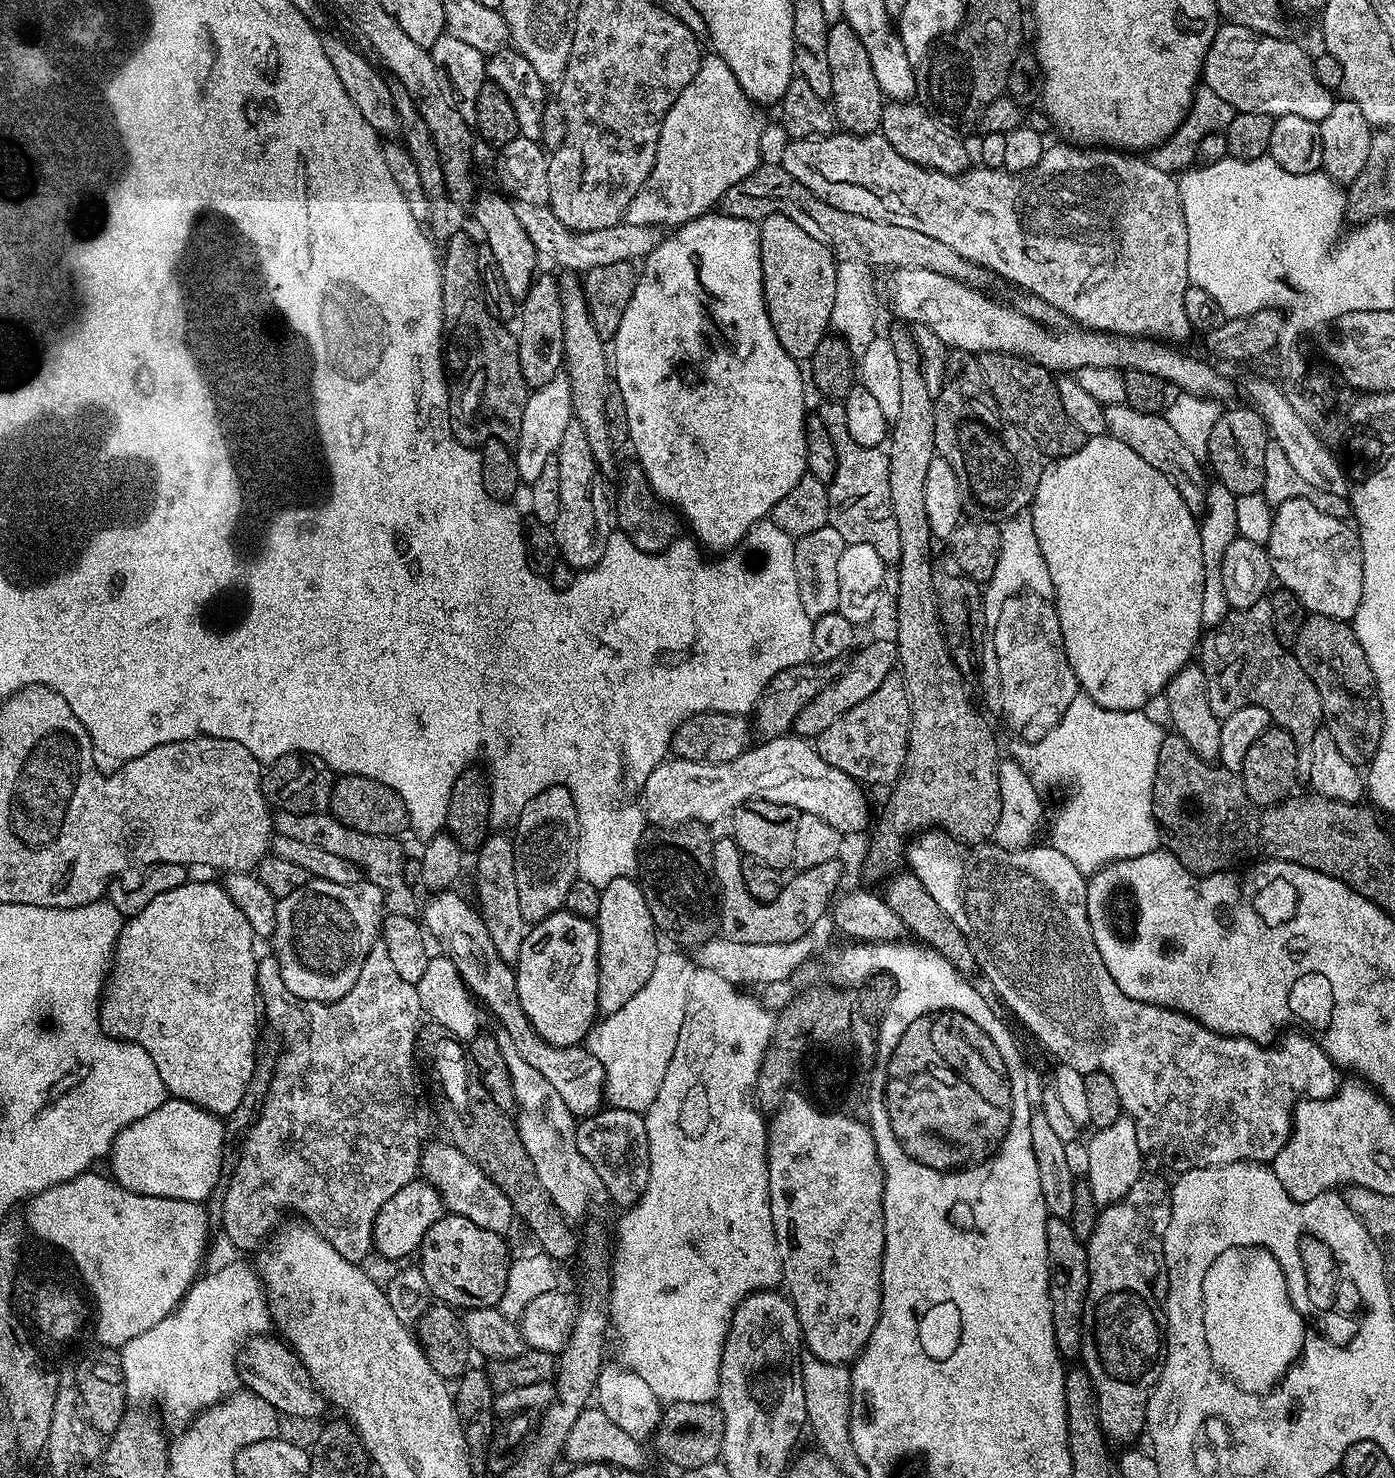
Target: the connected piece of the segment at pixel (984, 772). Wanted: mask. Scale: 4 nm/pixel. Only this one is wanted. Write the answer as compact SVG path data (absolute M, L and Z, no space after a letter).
M907 327L896 328L890 332L890 339L894 346L894 354L898 357L898 371L902 377L901 383L901 409L898 412L898 418L891 421L890 424L890 443L887 445L886 451L888 461L890 462L890 500L894 506L894 522L898 522L898 538L902 545L902 554L900 555L900 563L896 576L896 633L894 639L896 641L896 655L898 657L898 668L902 673L906 686L908 687L908 697L910 698L910 706L912 707L912 729L910 730L910 738L908 739L908 749L906 750L906 762L904 768L900 771L900 777L891 785L892 797L888 800L888 817L884 820L884 825L880 828L880 833L872 840L872 849L868 852L868 857L864 860L864 872L872 880L880 880L887 872L895 873L902 864L902 853L905 851L905 841L900 841L900 836L911 837L913 834L919 833L921 830L943 830L957 842L963 842L968 846L975 846L991 841L996 834L998 826L998 814L1002 814L1002 798L998 790L998 770L1000 769L1000 761L1002 753L996 745L996 736L992 733L990 725L984 721L985 713L972 705L972 700L968 697L968 688L966 685L966 677L958 670L958 666L954 662L954 658L950 654L950 650L946 646L946 638L944 630L940 627L940 611L936 605L936 591L934 590L934 567L932 568L932 543L934 537L930 530L930 518L926 518L926 473L930 470L930 462L937 459L938 453L936 443L934 442L934 410L936 409L936 401L934 399L934 388L928 385L928 380L924 377L924 364L920 361L920 348L916 345L916 340L907 332Z

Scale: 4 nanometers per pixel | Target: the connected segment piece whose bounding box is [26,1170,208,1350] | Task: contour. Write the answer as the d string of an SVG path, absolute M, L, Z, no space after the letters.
M89 1170L64 1184L50 1186L27 1201L26 1211L31 1214L32 1225L40 1236L64 1244L64 1249L80 1260L84 1276L88 1276L92 1288L96 1288L100 1340L108 1340L108 1349L119 1350L130 1338L146 1334L150 1326L158 1326L162 1318L169 1316L179 1306L193 1280L201 1275L200 1263L208 1248L208 1212L203 1203L134 1194L104 1176Z

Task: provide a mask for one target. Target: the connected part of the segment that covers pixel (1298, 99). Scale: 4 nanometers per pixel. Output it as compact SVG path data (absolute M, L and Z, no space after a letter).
M1221 23L1216 30L1216 37L1204 59L1202 84L1218 94L1223 101L1228 102L1237 113L1253 112L1268 114L1273 117L1286 114L1298 114L1298 118L1310 118L1317 122L1324 120L1330 114L1334 103L1333 93L1318 78L1312 69L1313 57L1307 56L1290 38L1263 36L1252 29L1230 23Z

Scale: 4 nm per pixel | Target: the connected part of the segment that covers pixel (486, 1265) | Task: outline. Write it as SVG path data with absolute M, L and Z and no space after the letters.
M445 1214L441 1220L434 1222L434 1226L426 1230L426 1238L422 1238L418 1249L418 1266L433 1297L457 1310L497 1307L501 1303L499 1300L509 1295L507 1275L514 1259L513 1253L508 1253L508 1244L504 1239L501 1233L494 1230L482 1230L482 1226L470 1222L470 1218Z

